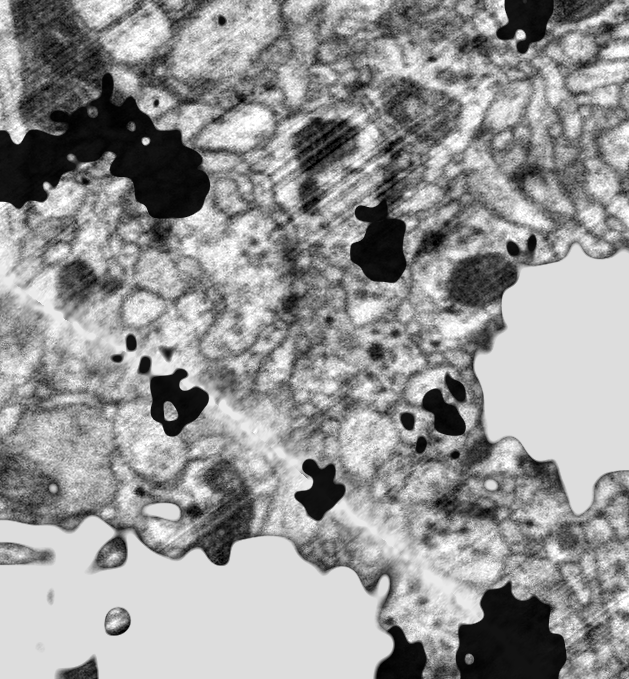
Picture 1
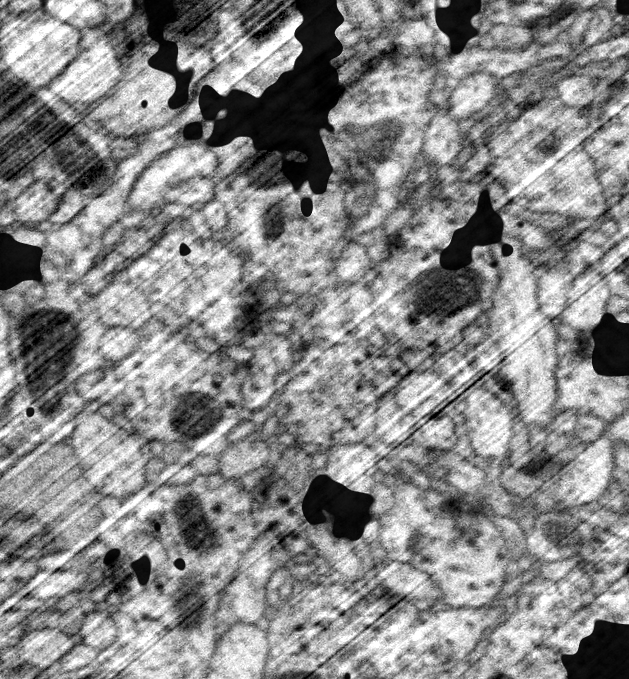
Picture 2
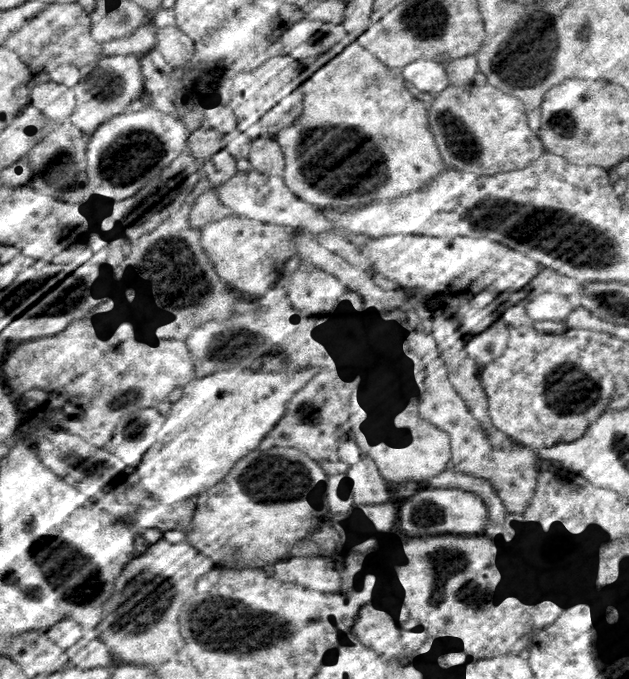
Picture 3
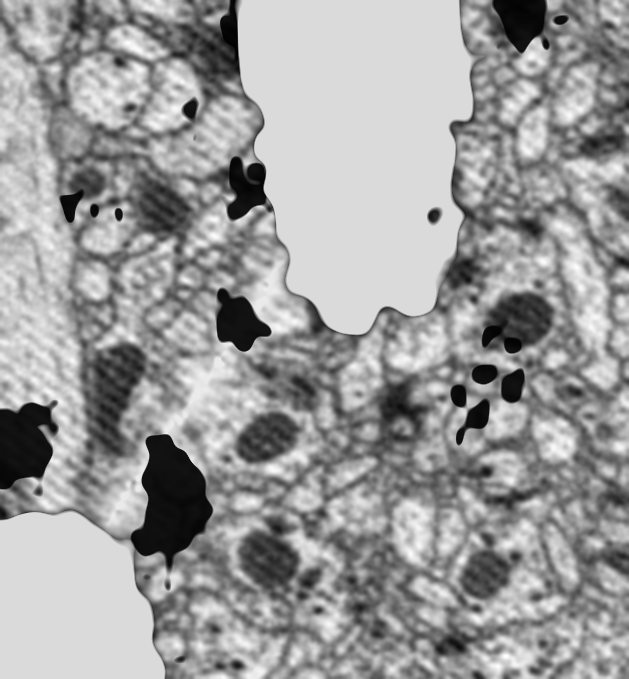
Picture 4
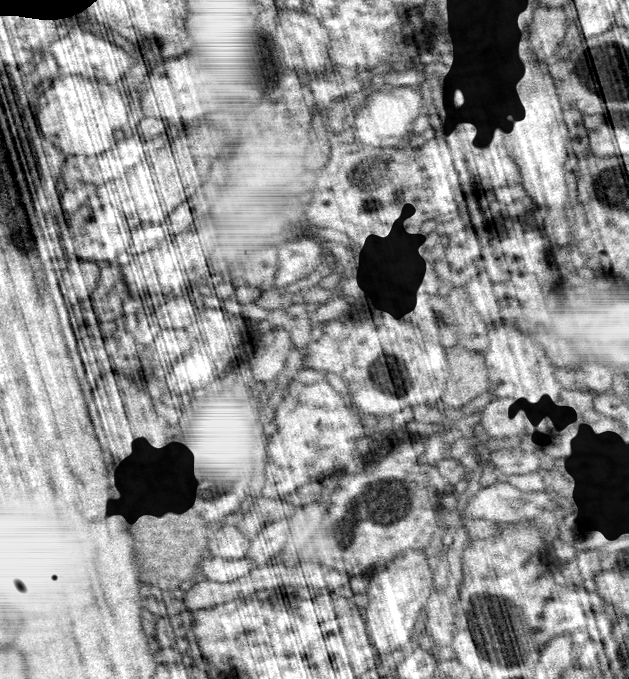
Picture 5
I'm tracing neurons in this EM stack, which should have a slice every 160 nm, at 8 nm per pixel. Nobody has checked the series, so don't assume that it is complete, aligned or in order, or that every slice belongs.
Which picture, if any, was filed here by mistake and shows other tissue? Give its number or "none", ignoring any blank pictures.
3

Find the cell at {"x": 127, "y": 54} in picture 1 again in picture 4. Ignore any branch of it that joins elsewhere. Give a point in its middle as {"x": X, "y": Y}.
{"x": 179, "y": 97}

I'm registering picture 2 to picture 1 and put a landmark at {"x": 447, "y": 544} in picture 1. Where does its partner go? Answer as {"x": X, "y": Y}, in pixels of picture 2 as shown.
{"x": 442, "y": 555}

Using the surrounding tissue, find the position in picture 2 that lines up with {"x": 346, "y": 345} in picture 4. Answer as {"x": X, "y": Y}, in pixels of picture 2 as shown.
{"x": 271, "y": 320}

